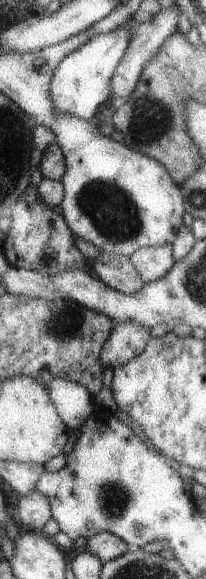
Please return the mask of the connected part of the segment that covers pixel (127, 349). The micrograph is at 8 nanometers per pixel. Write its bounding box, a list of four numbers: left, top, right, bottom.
[98,321,150,368]

